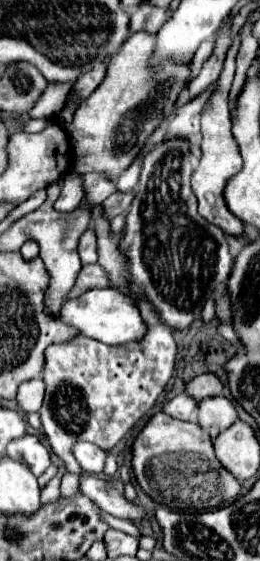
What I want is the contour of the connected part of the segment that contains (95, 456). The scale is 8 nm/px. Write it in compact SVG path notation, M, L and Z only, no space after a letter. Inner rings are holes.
M75 443L73 445L73 457L79 461L79 465L89 471L89 473L103 473L103 461L105 461L105 451L99 449L93 443Z

